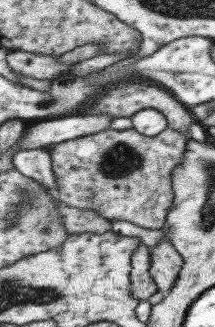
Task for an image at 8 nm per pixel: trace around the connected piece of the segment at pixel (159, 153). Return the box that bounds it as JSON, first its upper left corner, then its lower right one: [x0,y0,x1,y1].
[49,127,187,231]

